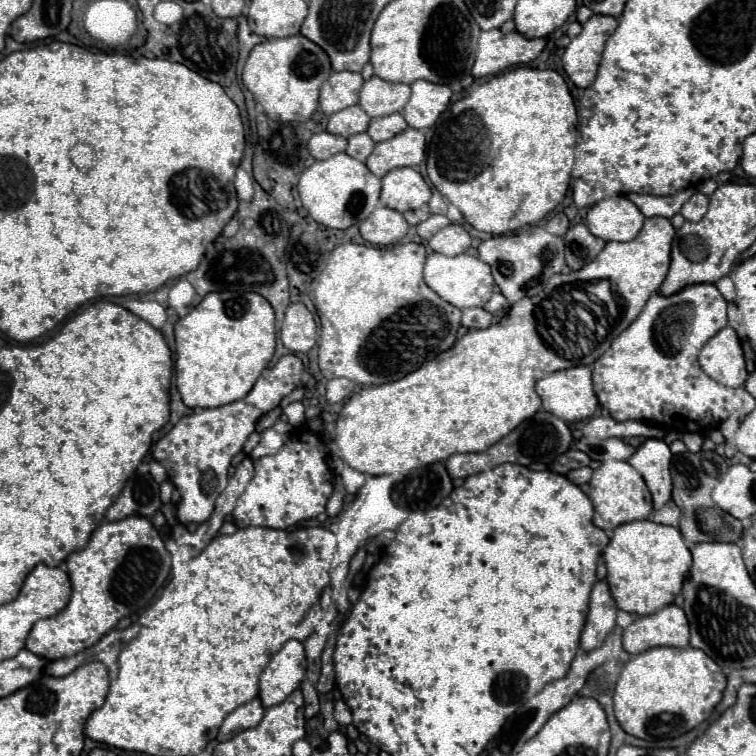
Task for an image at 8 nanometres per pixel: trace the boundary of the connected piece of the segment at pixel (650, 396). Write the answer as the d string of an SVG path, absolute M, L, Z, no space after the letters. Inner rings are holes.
M699 283L687 287L675 297L651 295L639 313L639 317L609 345L609 349L593 361L593 391L601 407L609 411L609 417L617 423L625 421L653 421L659 425L677 423L687 433L709 433L717 429L723 421L739 409L737 391L717 383L713 377L705 375L699 365L699 349L703 343L727 325L727 301L711 283Z

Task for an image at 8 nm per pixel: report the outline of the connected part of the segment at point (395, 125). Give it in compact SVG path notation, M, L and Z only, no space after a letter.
M391 113L387 117L377 117L377 119L371 119L371 125L369 125L369 137L373 141L385 141L385 139L391 139L393 135L401 133L407 129L407 123L403 119L401 113Z

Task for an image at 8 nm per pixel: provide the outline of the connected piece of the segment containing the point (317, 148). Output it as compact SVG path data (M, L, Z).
M327 131L315 133L315 135L309 139L309 143L307 143L309 153L311 153L315 159L319 159L319 161L329 159L329 157L335 155L335 153L345 151L345 147L347 147L347 139L345 139L345 137L341 137L341 135L331 135L331 133L327 133Z

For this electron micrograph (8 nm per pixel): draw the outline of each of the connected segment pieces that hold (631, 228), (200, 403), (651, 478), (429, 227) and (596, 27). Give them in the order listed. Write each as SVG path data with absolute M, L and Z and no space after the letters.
M613 195L589 207L585 225L605 241L631 241L643 225L641 211L623 195Z
M209 293L187 317L175 323L175 385L181 401L191 409L209 409L233 403L249 393L263 367L275 353L275 313L257 293Z
M647 439L629 459L629 463L639 471L645 479L653 507L661 509L669 503L672 497L671 463L673 454L671 449L659 439Z
M431 215L427 221L417 225L417 233L421 239L429 239L431 235L435 235L437 231L441 231L445 225L449 225L451 221L445 215Z
M593 15L583 25L583 31L577 37L573 37L571 43L565 47L561 65L577 87L583 89L593 83L603 45L607 37L615 31L615 27L617 19L607 15Z

